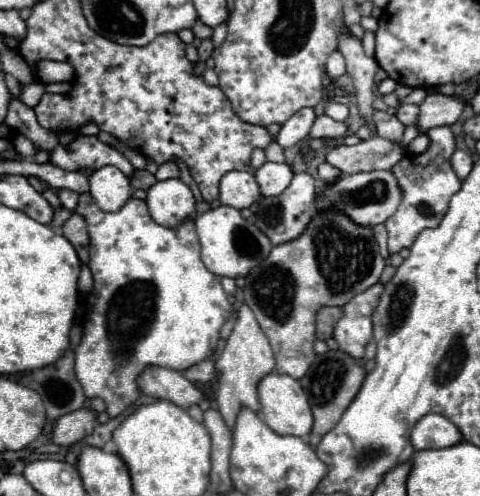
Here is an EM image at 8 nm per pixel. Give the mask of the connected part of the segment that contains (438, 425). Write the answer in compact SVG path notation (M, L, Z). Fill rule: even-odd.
M441 414L423 416L411 430L411 444L415 450L449 448L461 442L461 432Z

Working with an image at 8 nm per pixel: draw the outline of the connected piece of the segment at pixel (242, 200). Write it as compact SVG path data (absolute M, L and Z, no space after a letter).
M227 172L219 182L219 200L221 204L233 206L237 210L249 208L257 198L261 196L259 184L253 176L253 172Z

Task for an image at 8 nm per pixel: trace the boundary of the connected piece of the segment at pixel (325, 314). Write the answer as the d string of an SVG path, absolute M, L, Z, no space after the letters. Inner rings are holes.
M323 308L317 316L317 338L327 340L333 334L335 322L341 318L343 310L341 308Z

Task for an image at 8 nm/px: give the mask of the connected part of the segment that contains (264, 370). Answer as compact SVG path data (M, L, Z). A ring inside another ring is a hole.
M245 302L237 308L237 320L235 320L233 332L227 338L225 350L215 360L215 368L217 368L217 374L219 374L217 394L215 394L217 408L223 416L223 420L227 422L227 426L233 428L237 412L241 408L251 408L255 412L259 410L257 384L265 374L273 372L273 368L275 368L275 356L273 356L273 350L269 346L269 340L263 334L263 330L259 328L259 322L257 322L255 314L251 312L251 308Z

